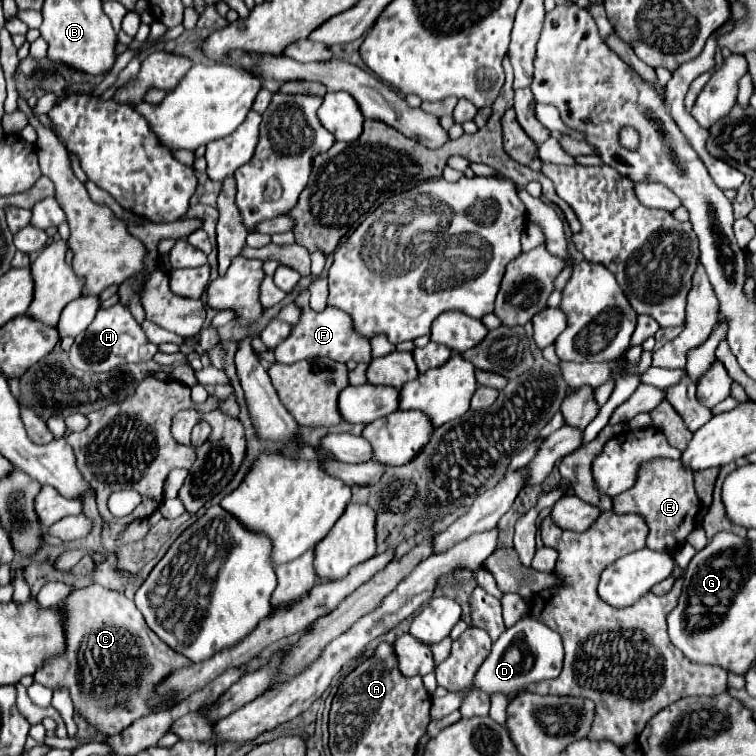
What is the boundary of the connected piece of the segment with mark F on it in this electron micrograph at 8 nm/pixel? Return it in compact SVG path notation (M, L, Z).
M307 289L295 297L295 305L301 309L299 323L293 325L289 337L273 349L275 359L279 363L291 365L291 363L297 363L303 359L313 359L313 357L329 357L329 359L335 359L341 363L347 363L347 361L369 363L373 359L369 341L365 341L363 337L359 337L353 331L353 323L351 323L351 317L347 313L343 313L339 309L325 309L321 313L313 311L309 307L309 291Z

